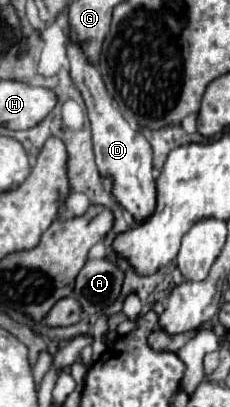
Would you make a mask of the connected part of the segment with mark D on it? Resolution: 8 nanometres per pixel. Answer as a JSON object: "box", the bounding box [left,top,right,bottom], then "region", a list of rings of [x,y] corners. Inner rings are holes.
{"box":[68,43,156,221],"region":[[[68,43],[68,57],[70,57],[70,77],[84,99],[86,113],[90,119],[98,171],[114,179],[116,199],[132,213],[134,219],[142,221],[148,215],[152,215],[156,207],[156,179],[152,175],[152,147],[142,137],[142,133],[134,131],[128,125],[128,121],[122,117],[122,113],[112,105],[112,99],[106,93],[106,87],[98,69],[92,63],[88,63],[84,51],[76,43]]]}

